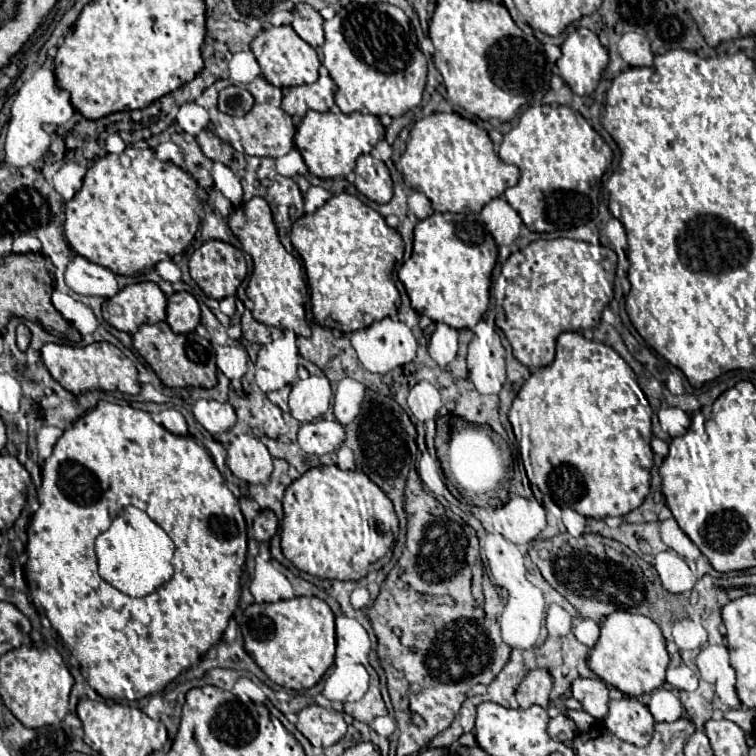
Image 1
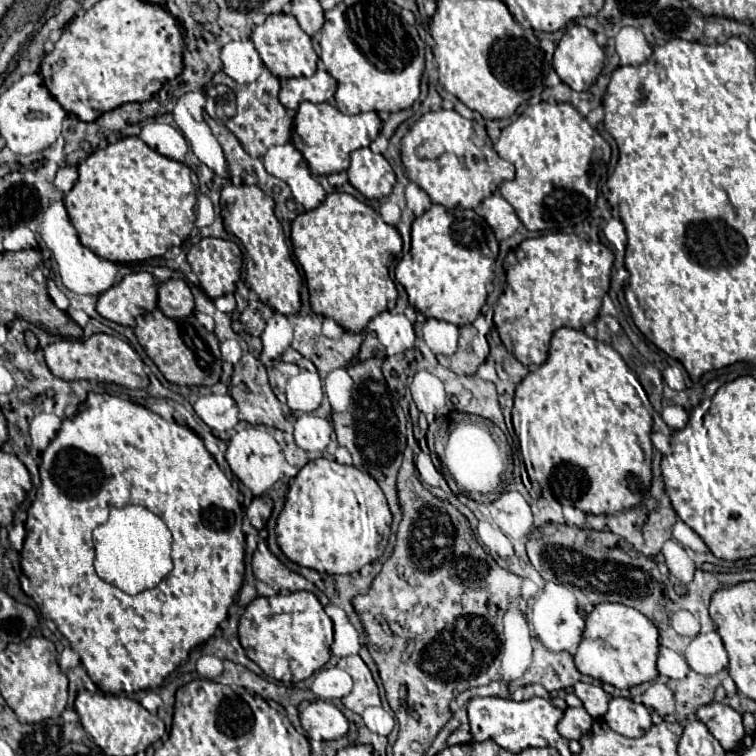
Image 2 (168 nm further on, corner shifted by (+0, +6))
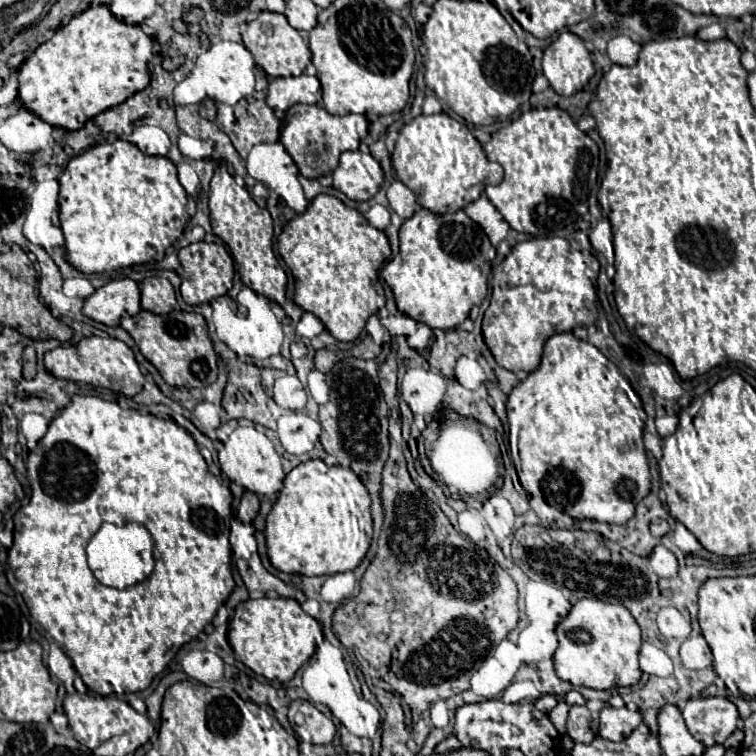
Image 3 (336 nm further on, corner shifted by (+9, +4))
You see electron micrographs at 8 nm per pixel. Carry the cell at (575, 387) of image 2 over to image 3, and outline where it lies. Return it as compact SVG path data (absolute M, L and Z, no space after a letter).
M557 333L553 337L549 337L549 341L545 343L543 349L543 359L537 371L529 373L525 381L521 381L511 393L509 393L509 401L506 403L507 421L509 423L509 448L513 464L516 468L520 483L531 495L543 495L543 499L547 501L547 505L579 519L579 517L587 517L593 521L603 521L603 523L611 523L611 525L623 525L625 521L629 521L635 515L635 507L639 505L639 501L643 497L649 495L651 491L651 475L649 475L649 465L647 465L647 455L645 455L645 447L643 447L643 409L639 407L639 397L635 395L635 391L631 389L629 381L619 373L619 369L591 343L577 339L573 333Z

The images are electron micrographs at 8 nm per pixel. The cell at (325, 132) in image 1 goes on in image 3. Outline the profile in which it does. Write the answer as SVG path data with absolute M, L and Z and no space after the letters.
M293 105L287 111L279 141L293 157L295 165L299 167L299 173L307 179L317 179L335 171L335 167L339 165L339 155L343 151L355 151L359 147L359 141L367 135L367 125L369 123L365 115L349 113L341 117L327 113L317 105Z

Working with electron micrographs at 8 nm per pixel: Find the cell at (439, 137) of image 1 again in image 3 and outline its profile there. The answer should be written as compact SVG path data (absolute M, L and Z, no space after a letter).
M447 113L439 115L419 115L411 123L407 123L399 131L399 139L395 143L395 149L391 153L393 167L397 171L397 177L401 183L405 183L419 199L419 203L433 211L433 213L455 213L463 209L465 205L473 203L487 185L497 185L503 179L503 169L499 163L493 163L485 157L479 141L471 135L471 131L459 123L457 119L449 117Z

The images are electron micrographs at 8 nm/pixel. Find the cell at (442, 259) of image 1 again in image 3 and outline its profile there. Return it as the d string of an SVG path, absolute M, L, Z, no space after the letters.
M419 209L411 219L407 219L399 229L401 251L395 255L383 269L381 277L393 289L397 309L419 323L429 325L431 329L455 329L467 317L471 307L481 305L487 297L487 275L489 275L489 261L485 259L491 253L491 243L483 229L471 221L463 211L455 211L449 215L437 215L429 209Z

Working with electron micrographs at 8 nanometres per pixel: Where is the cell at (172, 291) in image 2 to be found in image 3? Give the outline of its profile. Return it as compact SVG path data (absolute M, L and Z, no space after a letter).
M147 277L141 283L141 307L153 313L169 313L177 305L173 285L163 277Z

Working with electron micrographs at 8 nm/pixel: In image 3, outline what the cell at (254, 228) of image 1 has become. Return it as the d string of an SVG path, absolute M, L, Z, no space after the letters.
M223 163L217 165L215 175L211 179L209 217L211 217L213 233L217 237L221 237L227 243L227 247L231 249L231 255L233 255L235 263L239 265L241 281L247 287L251 287L255 293L265 295L267 299L283 305L287 275L273 253L273 219L267 209L261 209L251 199L251 195L245 187L239 187L235 183L235 179L229 175L229 171Z

